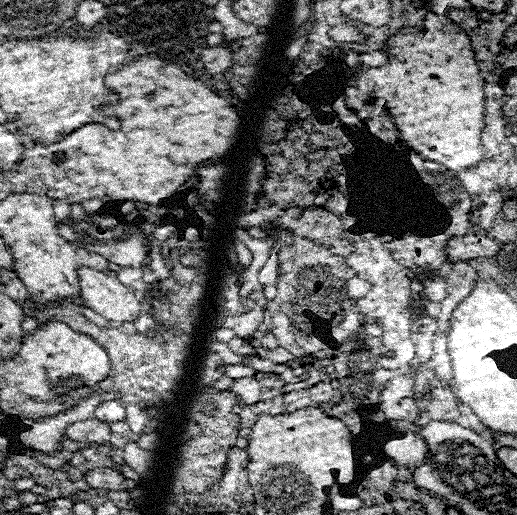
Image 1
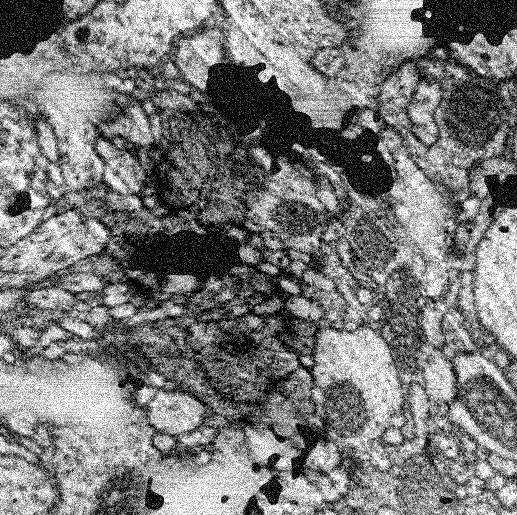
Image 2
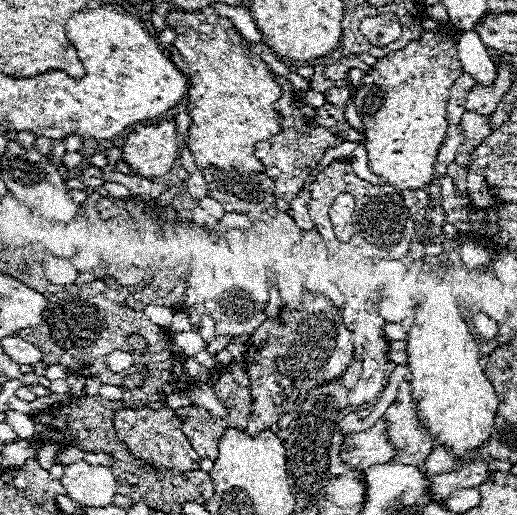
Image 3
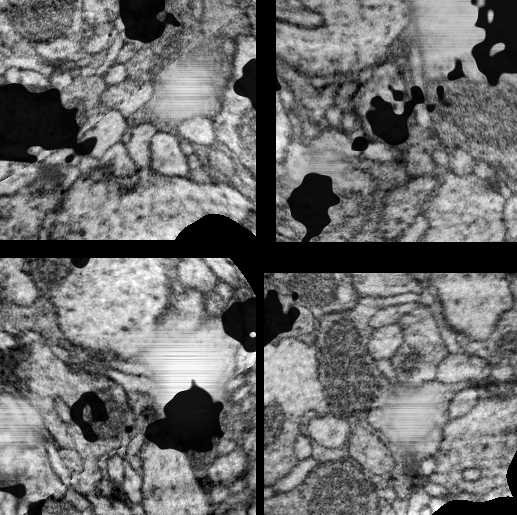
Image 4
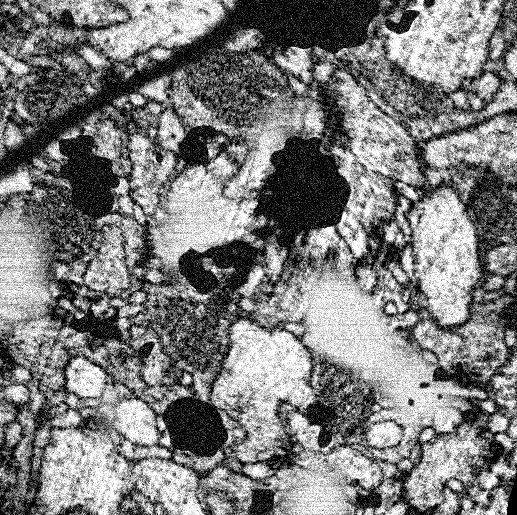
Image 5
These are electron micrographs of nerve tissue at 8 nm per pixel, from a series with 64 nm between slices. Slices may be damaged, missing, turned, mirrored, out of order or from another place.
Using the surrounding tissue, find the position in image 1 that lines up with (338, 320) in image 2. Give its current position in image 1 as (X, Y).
(275, 401)

